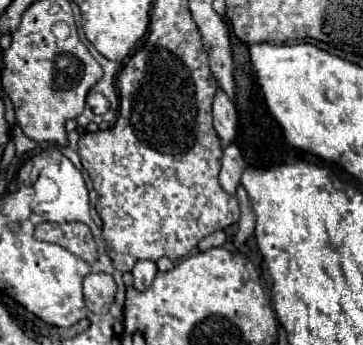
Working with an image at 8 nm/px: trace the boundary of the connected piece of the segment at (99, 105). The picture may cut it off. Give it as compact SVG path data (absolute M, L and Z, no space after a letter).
M90 92L86 102L88 102L88 106L92 108L94 114L106 114L108 108L110 108L110 102L102 94L98 94L98 92Z

